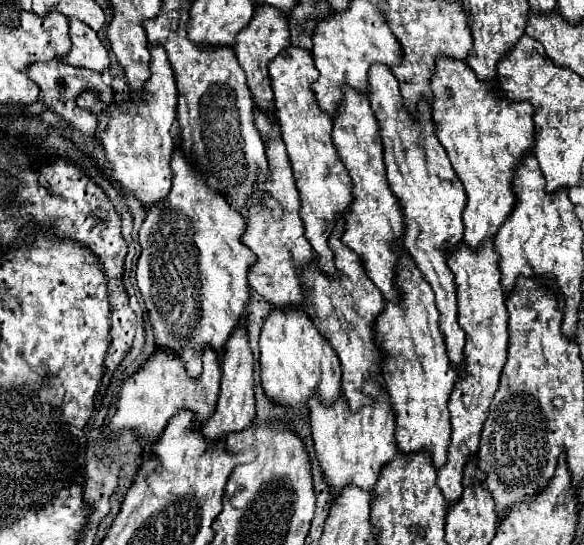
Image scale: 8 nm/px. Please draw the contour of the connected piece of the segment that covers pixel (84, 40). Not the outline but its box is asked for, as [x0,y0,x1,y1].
[62,19,108,71]

